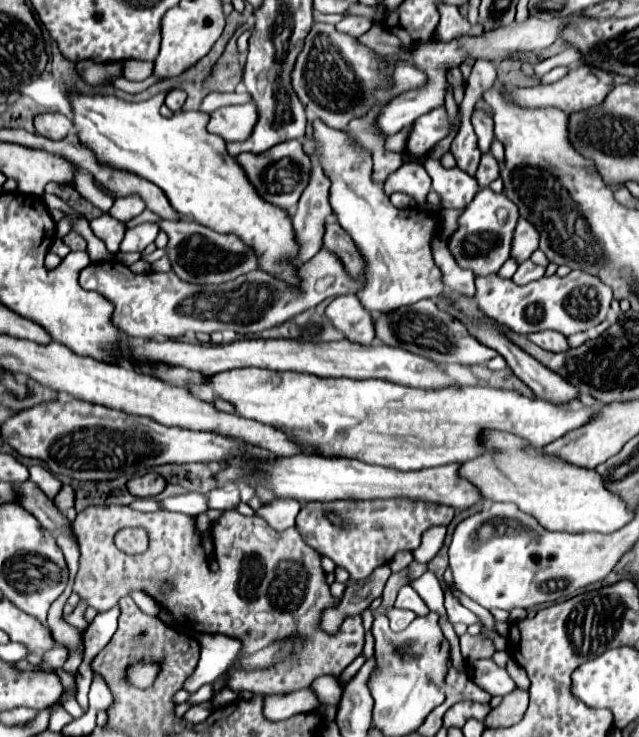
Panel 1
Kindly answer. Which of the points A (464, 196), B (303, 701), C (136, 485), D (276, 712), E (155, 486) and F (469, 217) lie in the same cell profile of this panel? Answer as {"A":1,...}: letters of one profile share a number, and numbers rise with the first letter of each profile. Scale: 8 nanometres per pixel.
{"A":1,"B":2,"C":3,"D":2,"E":3,"F":4}

